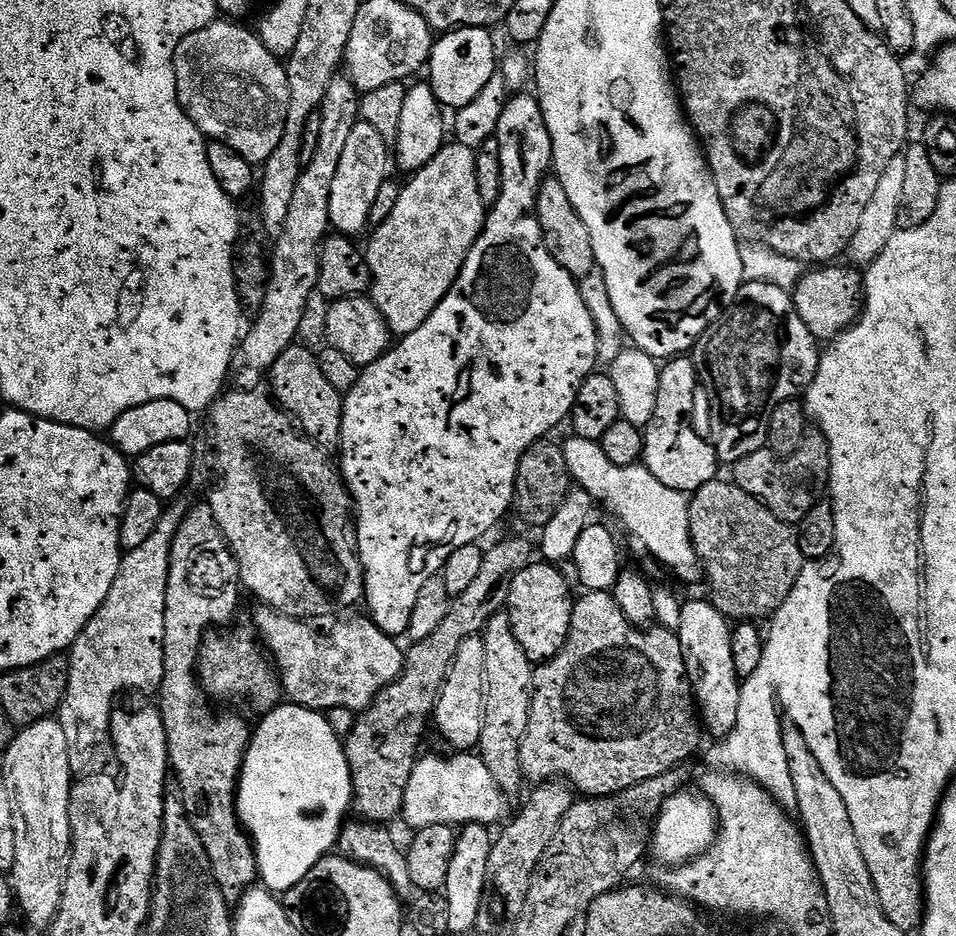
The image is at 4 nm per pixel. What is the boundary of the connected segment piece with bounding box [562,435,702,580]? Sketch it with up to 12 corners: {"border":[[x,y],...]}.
{"border":[[563,441],[597,505],[680,580],[701,579],[689,497],[599,443]]}

